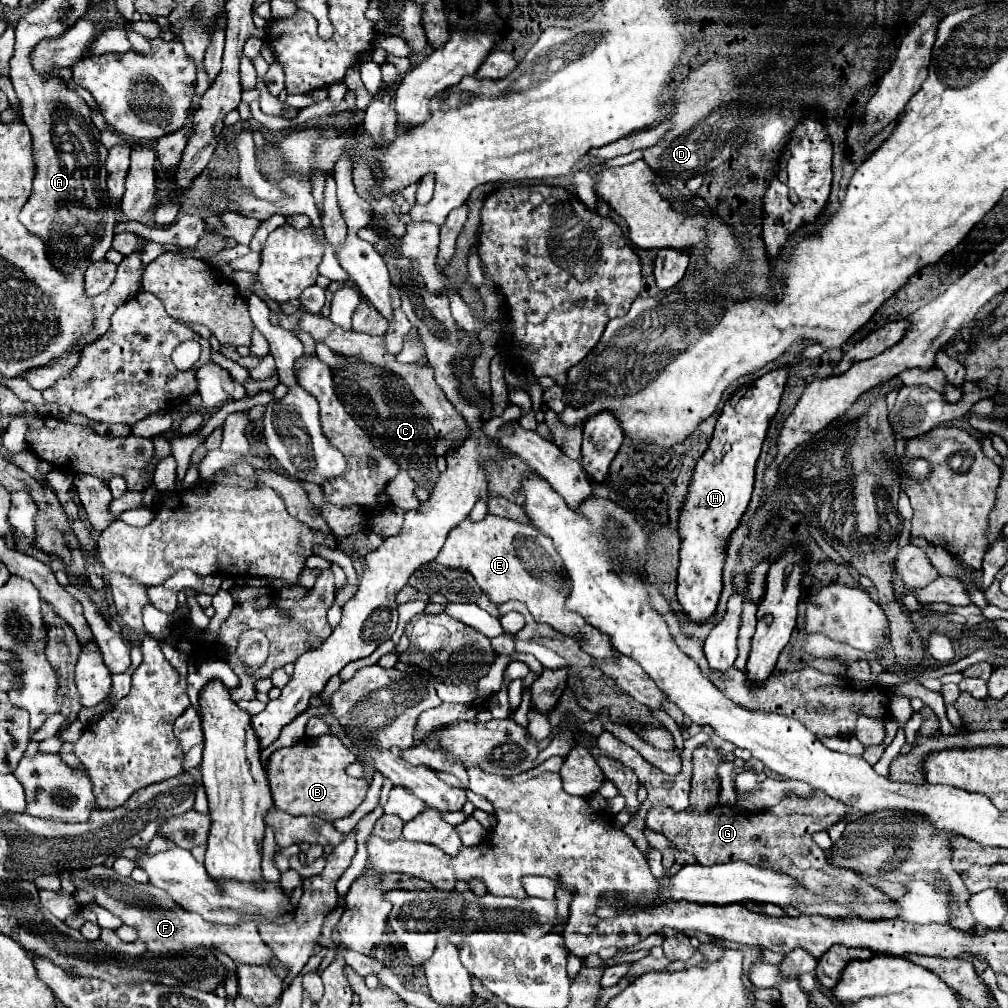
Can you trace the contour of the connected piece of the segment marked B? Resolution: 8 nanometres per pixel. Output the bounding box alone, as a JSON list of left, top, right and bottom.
[267,735,369,821]

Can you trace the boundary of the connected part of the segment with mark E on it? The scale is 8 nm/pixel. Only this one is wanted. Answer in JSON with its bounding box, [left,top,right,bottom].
[435,515,615,659]

